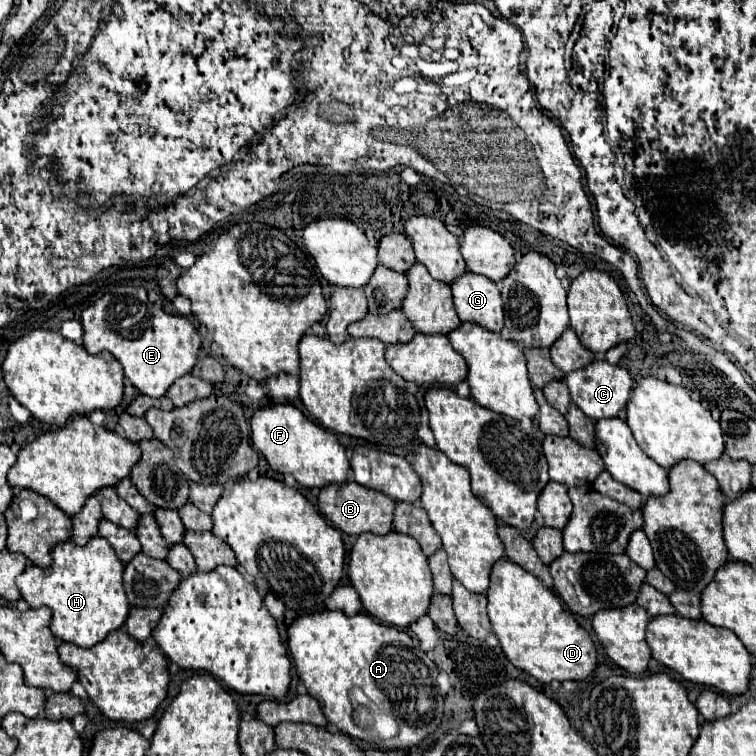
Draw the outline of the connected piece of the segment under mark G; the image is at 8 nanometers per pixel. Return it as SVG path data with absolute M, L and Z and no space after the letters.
M462 273L452 281L454 307L460 321L474 321L490 331L500 331L504 325L504 309L500 291L494 281L476 273Z

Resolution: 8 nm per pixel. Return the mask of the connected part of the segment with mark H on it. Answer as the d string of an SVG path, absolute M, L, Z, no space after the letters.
M90 537L84 547L64 541L52 547L54 563L46 569L28 565L20 577L16 577L18 591L30 607L50 607L52 621L50 631L68 643L80 647L92 647L100 643L110 631L118 629L128 615L128 599L122 587L124 563L112 553L112 547L104 537Z

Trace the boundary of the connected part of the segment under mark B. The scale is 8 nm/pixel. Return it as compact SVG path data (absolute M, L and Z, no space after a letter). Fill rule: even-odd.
M356 481L332 483L332 485L326 485L324 489L320 489L318 509L336 529L340 529L348 535L358 535L358 533L364 533L364 531L384 535L392 529L394 501L390 497L384 497L384 493L380 493L380 491L358 485Z

